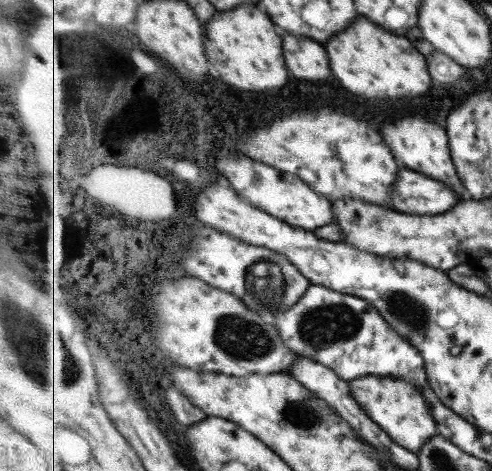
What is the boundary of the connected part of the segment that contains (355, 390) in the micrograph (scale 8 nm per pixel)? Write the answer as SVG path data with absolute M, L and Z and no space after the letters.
M362 376L349 381L351 394L359 401L366 414L379 424L397 444L418 453L419 449L429 442L429 439L440 435L437 422L431 416L433 406L428 404L423 387L413 381L401 382L401 378L393 376Z

